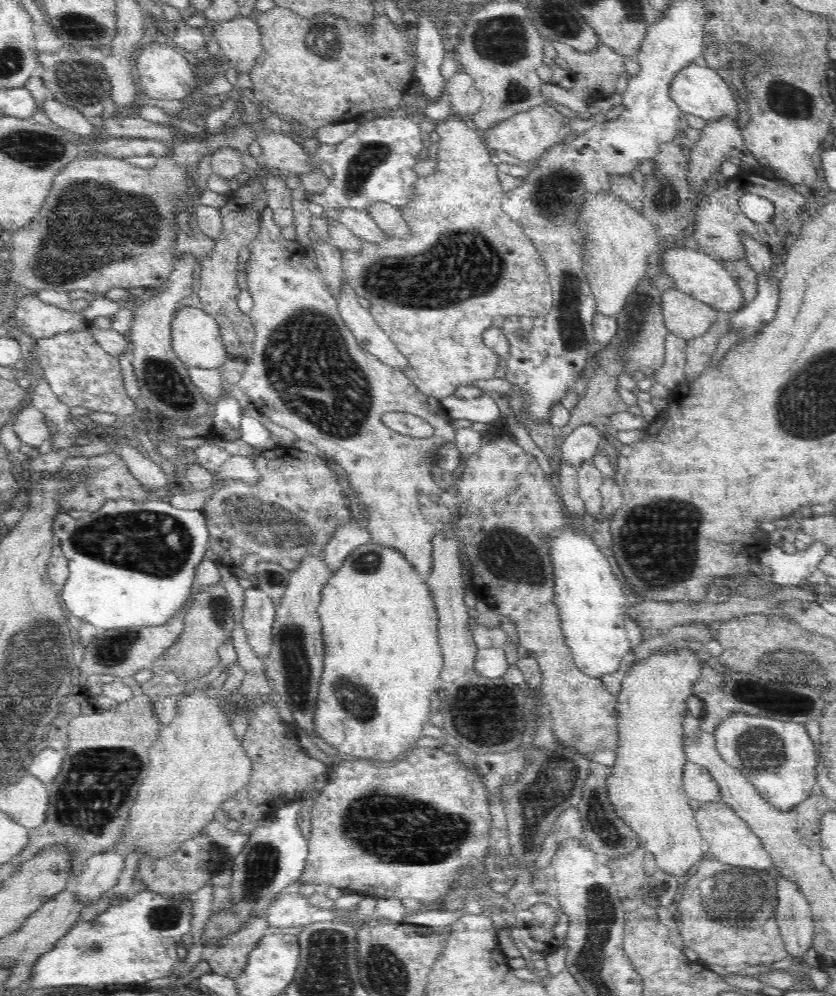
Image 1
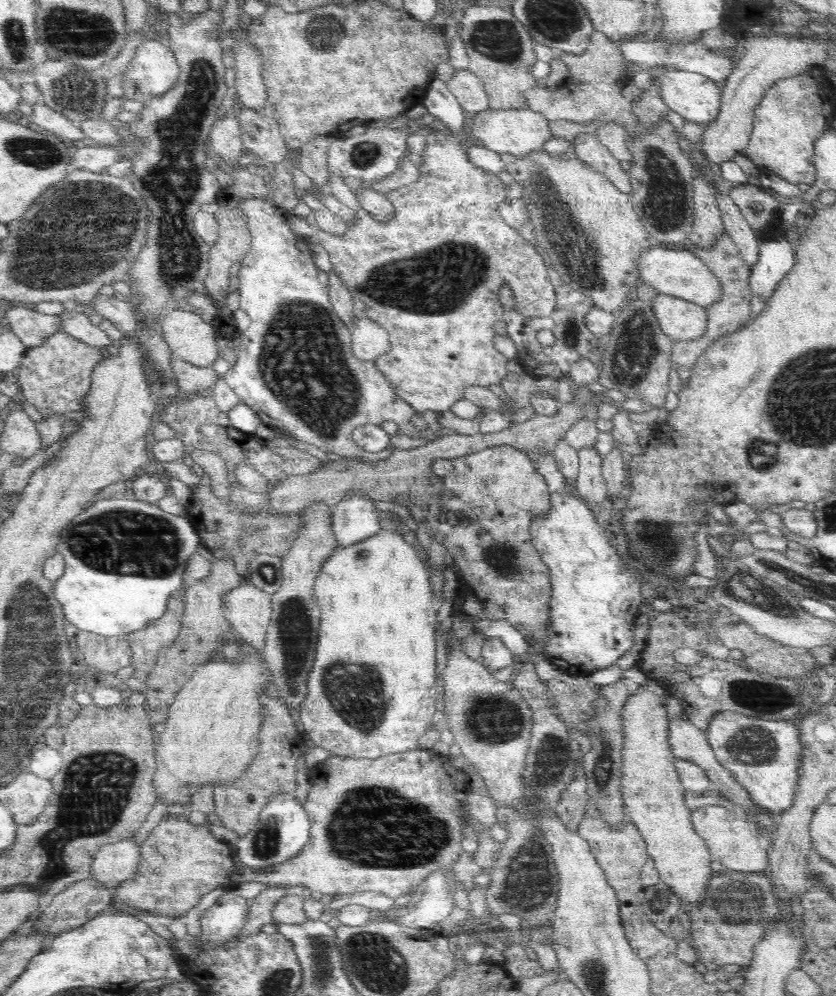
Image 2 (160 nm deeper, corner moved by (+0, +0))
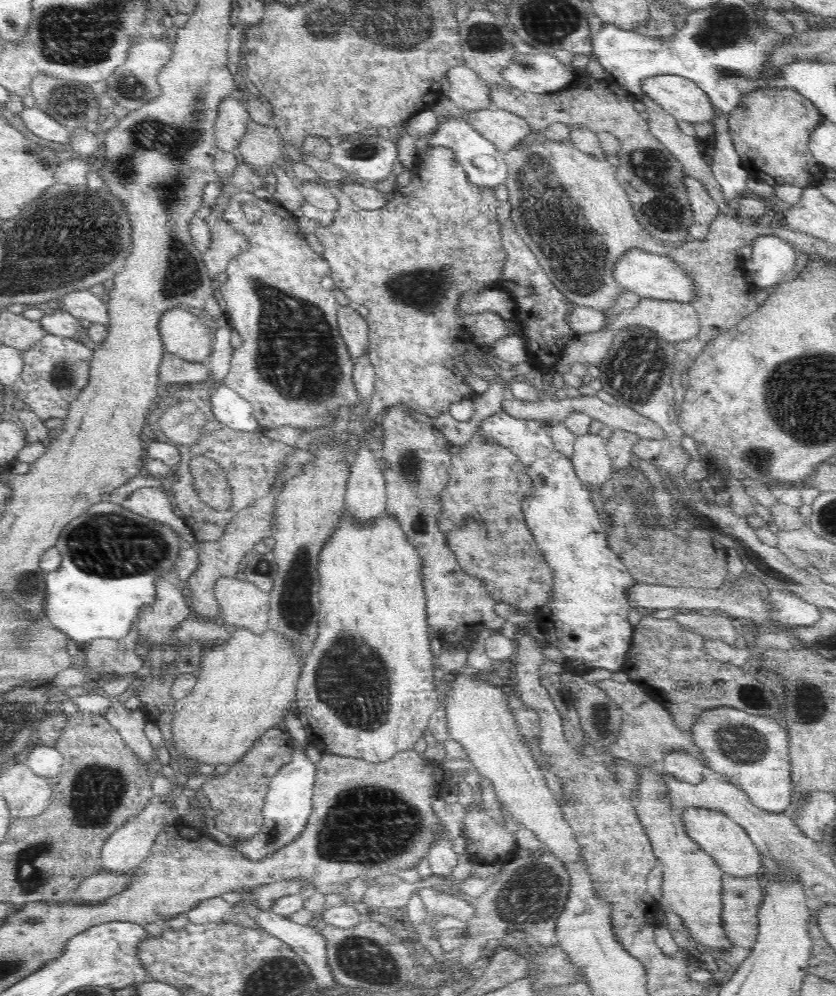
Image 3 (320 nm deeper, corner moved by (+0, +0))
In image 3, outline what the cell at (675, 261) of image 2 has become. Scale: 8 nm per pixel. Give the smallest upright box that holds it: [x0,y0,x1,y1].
[613,249,696,302]

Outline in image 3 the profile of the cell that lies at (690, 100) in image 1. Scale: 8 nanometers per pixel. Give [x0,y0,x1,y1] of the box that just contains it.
[641,76,716,122]

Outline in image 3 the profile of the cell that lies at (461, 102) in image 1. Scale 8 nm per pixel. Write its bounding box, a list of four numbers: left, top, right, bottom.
[445,65,492,113]

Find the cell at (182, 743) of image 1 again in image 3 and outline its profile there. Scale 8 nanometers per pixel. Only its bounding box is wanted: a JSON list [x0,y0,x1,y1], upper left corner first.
[172,628,302,766]

